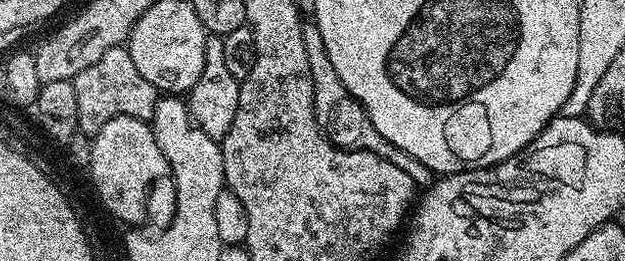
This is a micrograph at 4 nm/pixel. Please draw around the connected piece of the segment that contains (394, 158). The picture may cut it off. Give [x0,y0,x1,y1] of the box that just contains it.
[301,22,435,189]

